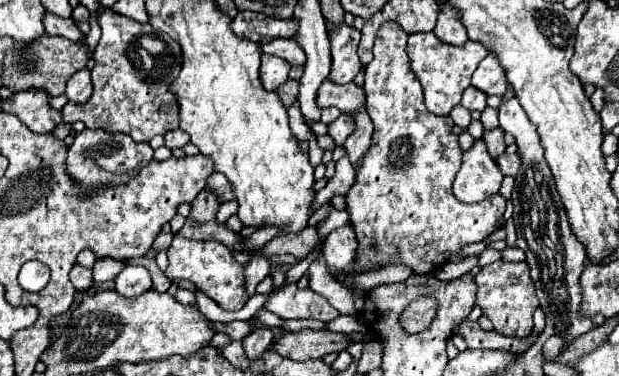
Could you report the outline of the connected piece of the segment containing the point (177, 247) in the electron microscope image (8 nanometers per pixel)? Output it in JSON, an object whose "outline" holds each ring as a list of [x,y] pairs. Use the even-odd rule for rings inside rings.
{"outline":[[[175,235],[173,243],[167,249],[167,257],[169,257],[169,267],[165,269],[165,275],[171,281],[179,281],[179,279],[193,281],[201,293],[211,297],[219,307],[227,311],[239,311],[247,303],[249,295],[245,291],[245,277],[241,273],[241,265],[235,261],[231,251],[223,243],[193,241]]]}

